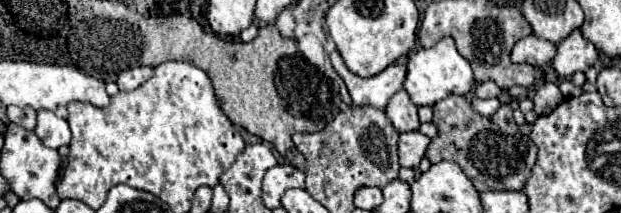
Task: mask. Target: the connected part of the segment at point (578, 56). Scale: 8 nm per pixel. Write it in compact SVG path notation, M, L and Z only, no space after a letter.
M573 30L563 42L557 44L557 54L551 60L553 70L559 78L569 78L577 70L591 68L599 58L597 48L581 36L581 30Z

